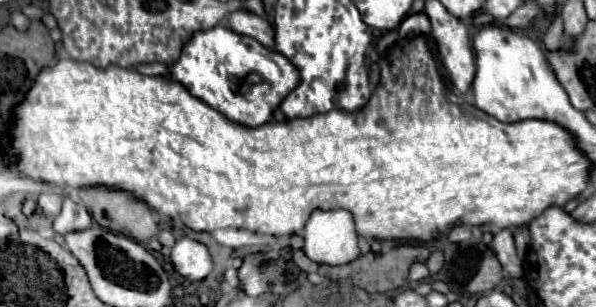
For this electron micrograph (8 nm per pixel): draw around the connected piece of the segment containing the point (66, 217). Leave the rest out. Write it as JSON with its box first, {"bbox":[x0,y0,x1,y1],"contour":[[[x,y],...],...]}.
{"bbox":[53,199,93,235],"contour":[[[65,199],[63,201],[63,209],[57,215],[57,219],[53,221],[53,229],[59,235],[65,235],[69,231],[77,231],[77,229],[87,229],[93,223],[91,213],[87,211],[85,205],[77,203],[75,199]]]}

